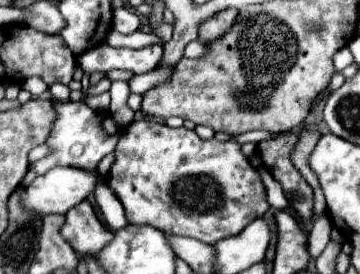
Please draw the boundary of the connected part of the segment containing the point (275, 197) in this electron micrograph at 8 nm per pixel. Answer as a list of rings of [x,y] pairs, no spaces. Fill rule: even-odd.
[[[259,166],[257,172],[261,174],[261,180],[263,180],[263,186],[265,186],[265,192],[267,192],[267,202],[271,208],[277,208],[277,210],[283,210],[283,208],[289,208],[289,202],[281,190],[281,186],[271,178],[271,174]]]

